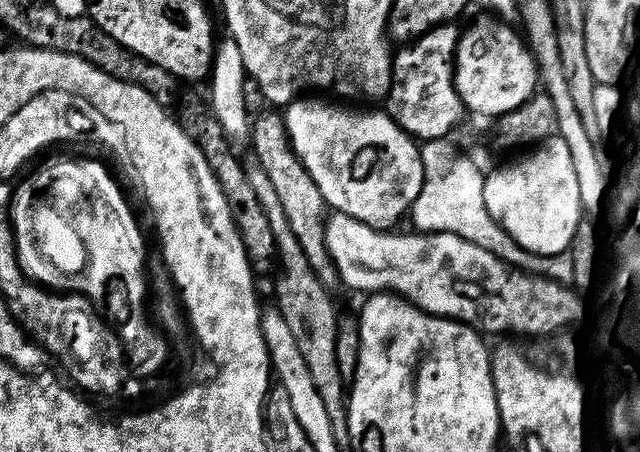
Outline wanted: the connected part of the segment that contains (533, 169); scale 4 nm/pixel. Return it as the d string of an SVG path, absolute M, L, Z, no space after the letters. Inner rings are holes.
M552 136L544 138L527 153L531 152L516 162L486 171L485 206L492 220L512 238L520 251L559 254L563 250L564 253L570 247L584 213L569 145L561 137ZM551 185L560 185L559 190L551 191Z

